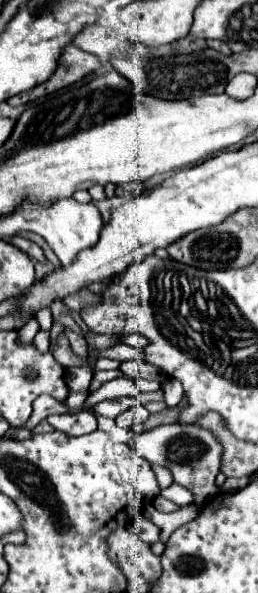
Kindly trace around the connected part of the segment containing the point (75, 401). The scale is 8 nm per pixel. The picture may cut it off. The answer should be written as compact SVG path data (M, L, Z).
M84 391L84 393L72 393L64 403L68 405L70 413L80 413L80 411L84 411L82 405L84 405L86 397L88 397L88 391Z

